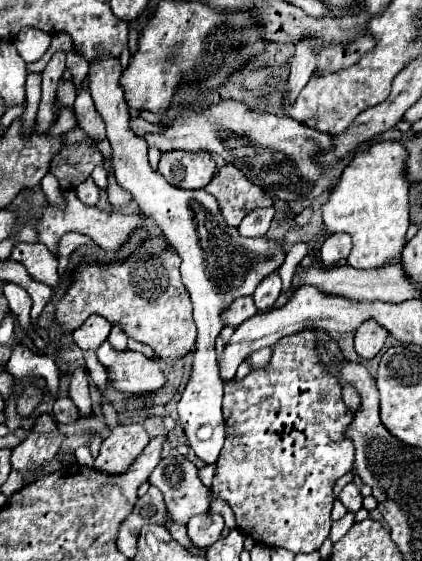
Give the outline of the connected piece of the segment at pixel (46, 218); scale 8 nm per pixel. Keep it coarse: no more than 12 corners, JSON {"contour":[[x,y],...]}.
{"contour":[[63,192],[65,206],[39,212],[37,240],[57,254],[65,232],[115,252],[139,216],[103,212]]}

